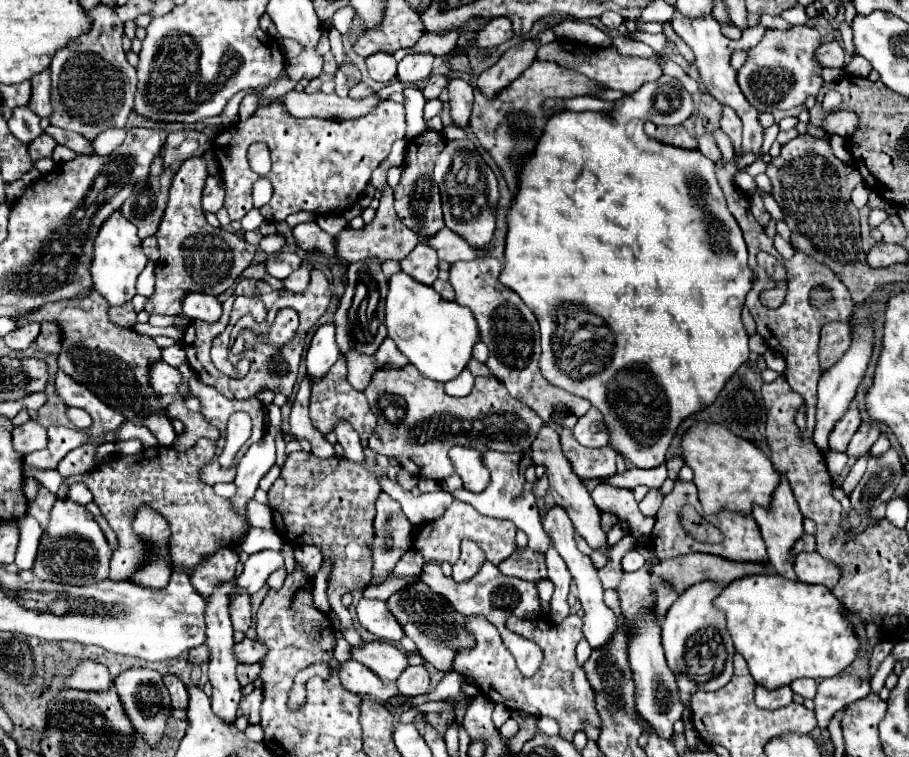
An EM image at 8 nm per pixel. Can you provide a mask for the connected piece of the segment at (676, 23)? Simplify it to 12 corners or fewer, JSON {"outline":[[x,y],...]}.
{"outline":[[674,16],[672,28],[694,50],[702,84],[744,124],[742,154],[760,154],[762,126],[730,66],[766,28],[726,38],[712,16]]}

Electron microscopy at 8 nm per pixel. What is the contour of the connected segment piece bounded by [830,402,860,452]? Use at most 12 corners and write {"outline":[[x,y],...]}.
{"outline":[[856,402],[830,434],[830,448],[844,452],[860,426]]}

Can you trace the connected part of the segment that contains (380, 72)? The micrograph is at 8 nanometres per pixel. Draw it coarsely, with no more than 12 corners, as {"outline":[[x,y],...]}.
{"outline":[[376,52],[366,58],[372,80],[396,76],[394,54]]}

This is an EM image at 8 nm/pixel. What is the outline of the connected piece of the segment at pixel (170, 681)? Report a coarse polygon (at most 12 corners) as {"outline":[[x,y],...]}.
{"outline":[[166,674],[164,684],[172,696],[172,708],[186,710],[188,690],[180,676]]}

